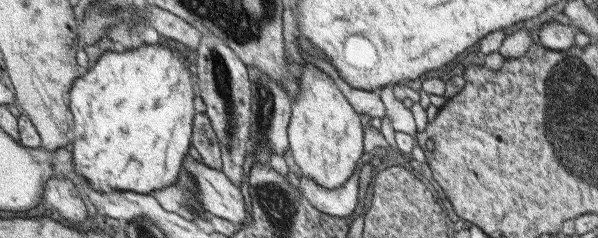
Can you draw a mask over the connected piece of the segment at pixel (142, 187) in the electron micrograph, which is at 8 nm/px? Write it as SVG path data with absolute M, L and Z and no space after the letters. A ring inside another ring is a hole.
M162 42L161 44L144 44L135 49L126 49L122 52L104 51L96 60L96 63L84 73L83 76L72 81L72 86L66 94L67 109L71 113L70 129L72 131L72 168L76 176L82 176L94 190L98 192L108 192L108 190L132 191L138 194L146 194L152 190L158 190L170 186L176 180L180 162L188 150L190 144L190 122L194 117L192 110L192 86L188 82L188 73L186 70L186 56L178 51L172 51Z

